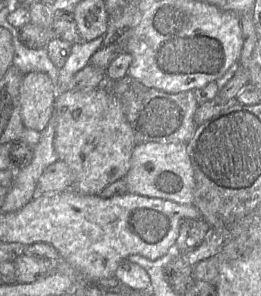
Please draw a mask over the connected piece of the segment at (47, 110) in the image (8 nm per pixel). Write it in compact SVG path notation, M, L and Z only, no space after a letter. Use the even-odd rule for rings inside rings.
M42 72L24 75L19 88L20 115L25 128L42 132L48 125L55 102L55 88Z

